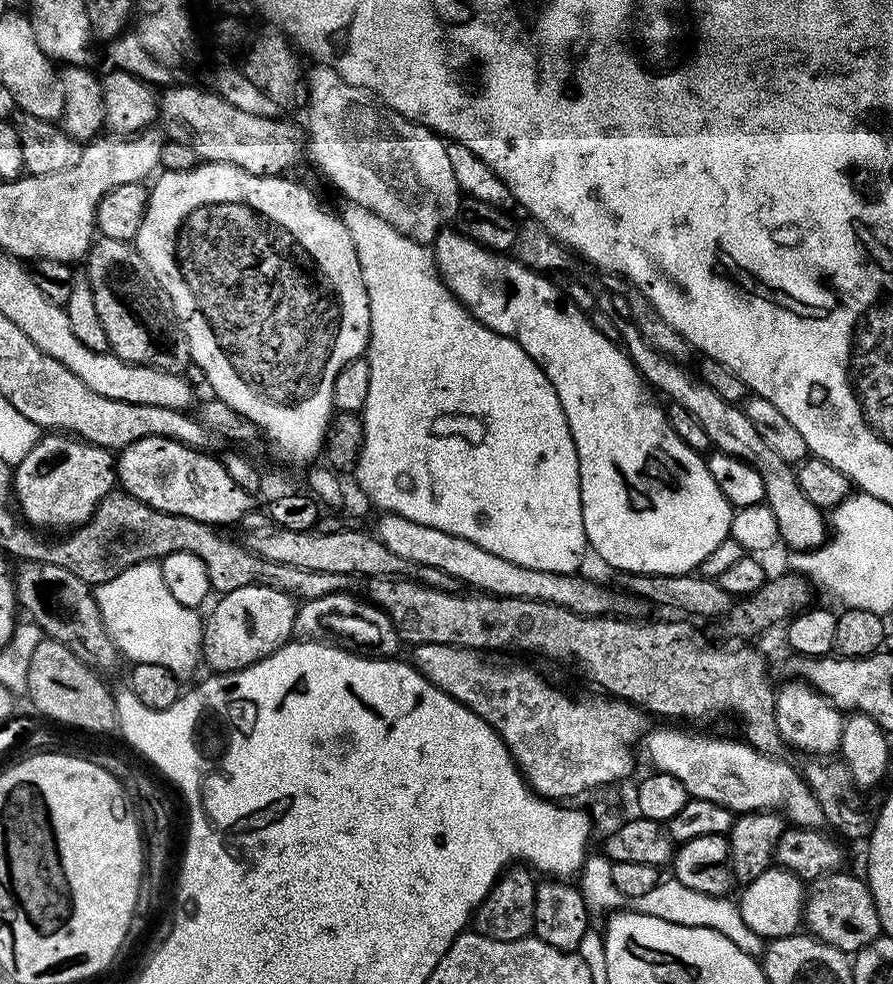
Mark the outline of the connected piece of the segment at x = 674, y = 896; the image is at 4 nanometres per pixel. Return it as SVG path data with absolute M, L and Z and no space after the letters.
M675 878L667 879L661 879L652 890L636 898L634 900L635 911L644 912L648 916L657 916L678 926L718 930L723 936L730 938L730 942L734 942L738 950L757 958L763 957L766 947L765 937L754 934L754 930L750 930L750 926L742 922L740 906L735 899L728 896L702 894L702 890L690 890L690 886L682 886L682 882L678 882Z

